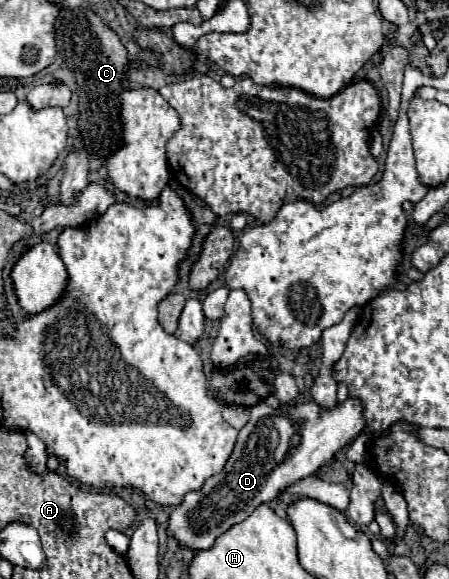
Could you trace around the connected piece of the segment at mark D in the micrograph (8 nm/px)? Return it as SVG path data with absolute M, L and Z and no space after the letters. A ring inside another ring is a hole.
M347 399L333 411L325 411L313 401L281 405L279 411L267 403L251 407L249 421L239 431L237 445L223 473L213 475L199 491L185 495L169 517L169 533L183 549L211 549L219 535L245 521L255 507L277 499L293 483L317 473L323 463L361 433L363 425L361 403L355 399Z

